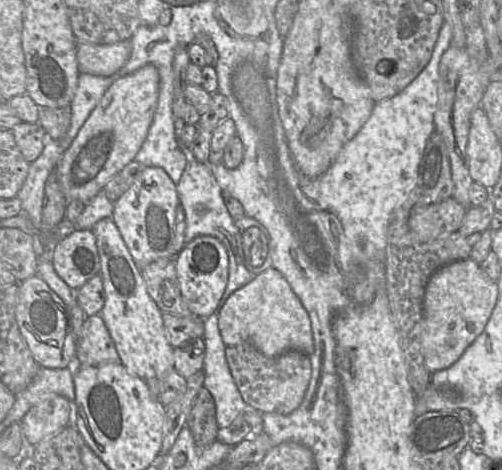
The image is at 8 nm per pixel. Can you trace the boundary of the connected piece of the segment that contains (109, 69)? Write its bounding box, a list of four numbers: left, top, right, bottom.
[77,41,131,77]

